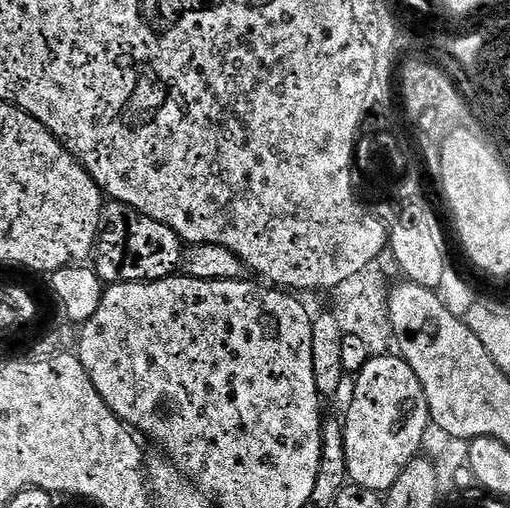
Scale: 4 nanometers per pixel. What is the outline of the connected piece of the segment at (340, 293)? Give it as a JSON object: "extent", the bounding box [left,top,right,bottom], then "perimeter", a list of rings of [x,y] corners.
{"extent":[332,260,396,355],"perimeter":[[[381,260],[368,263],[368,267],[356,271],[356,275],[344,279],[344,283],[340,283],[332,291],[332,297],[334,297],[332,311],[340,327],[347,338],[353,339],[370,355],[389,354],[396,345],[388,311],[390,289],[388,284],[386,285],[386,273],[382,270],[382,264]]]}

